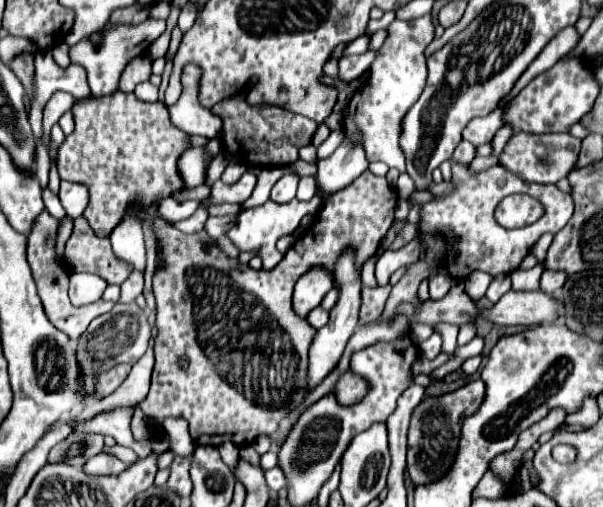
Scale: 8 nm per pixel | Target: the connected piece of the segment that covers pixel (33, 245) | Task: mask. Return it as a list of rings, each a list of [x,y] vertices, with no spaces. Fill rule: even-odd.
[[[47,210],[37,218],[37,222],[35,222],[35,226],[33,226],[33,230],[31,230],[29,238],[27,238],[27,260],[29,260],[29,266],[31,266],[31,270],[33,270],[33,280],[35,280],[35,284],[37,284],[37,292],[39,292],[39,298],[41,298],[43,306],[45,306],[47,318],[51,320],[51,324],[53,324],[55,328],[59,328],[61,332],[65,332],[71,340],[77,340],[77,338],[87,330],[87,326],[91,324],[93,318],[97,318],[97,316],[109,312],[115,304],[113,304],[113,302],[103,302],[103,300],[99,300],[99,302],[95,302],[95,304],[91,304],[91,306],[75,308],[75,306],[69,302],[69,296],[67,296],[67,288],[69,288],[69,274],[67,274],[67,272],[69,272],[69,270],[67,270],[67,266],[65,266],[61,260],[57,260],[57,256],[55,256],[55,230],[57,230],[57,224],[59,224],[59,222],[57,222]]]

